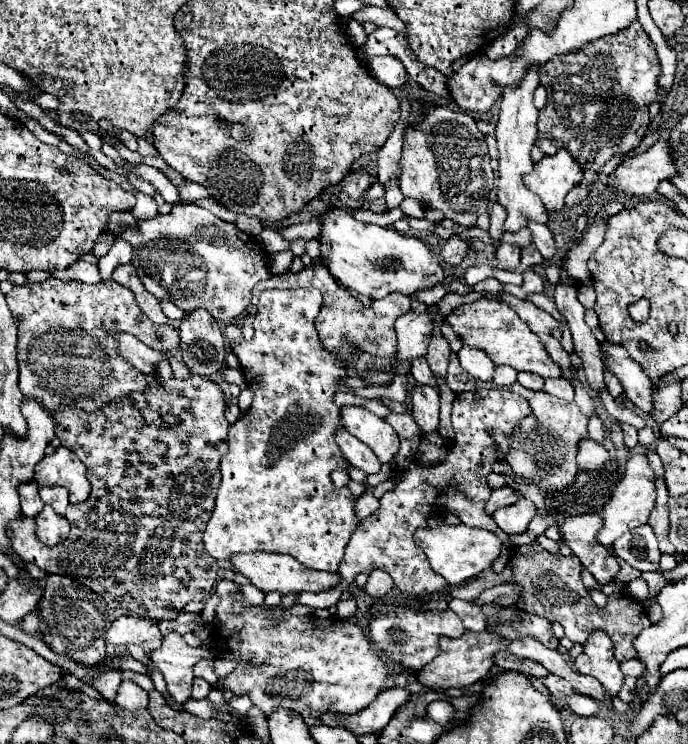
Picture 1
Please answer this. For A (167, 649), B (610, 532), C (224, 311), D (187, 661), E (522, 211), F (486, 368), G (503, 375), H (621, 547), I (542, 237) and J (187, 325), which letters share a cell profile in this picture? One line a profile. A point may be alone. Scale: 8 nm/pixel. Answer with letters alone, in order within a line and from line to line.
A D
B
C
E
F
G
H
I
J

